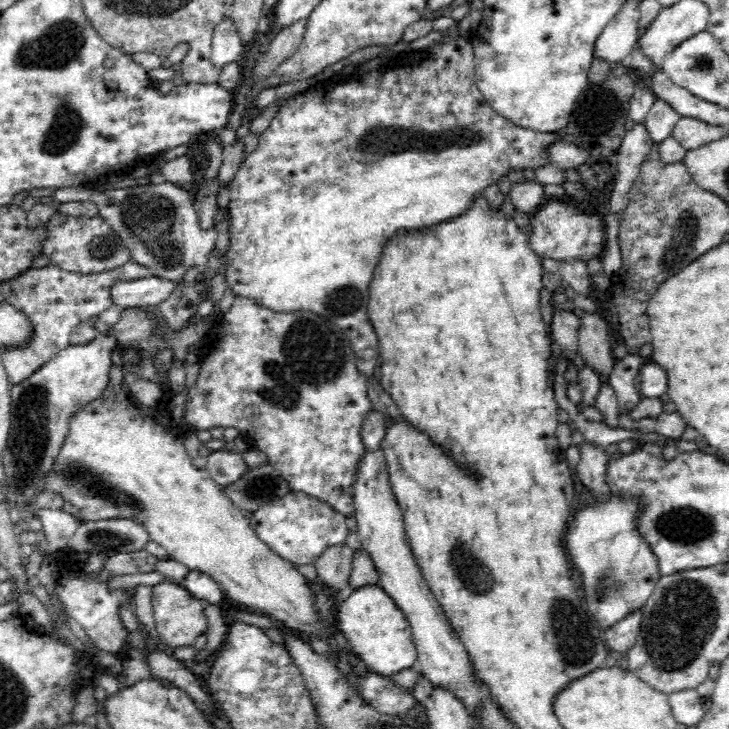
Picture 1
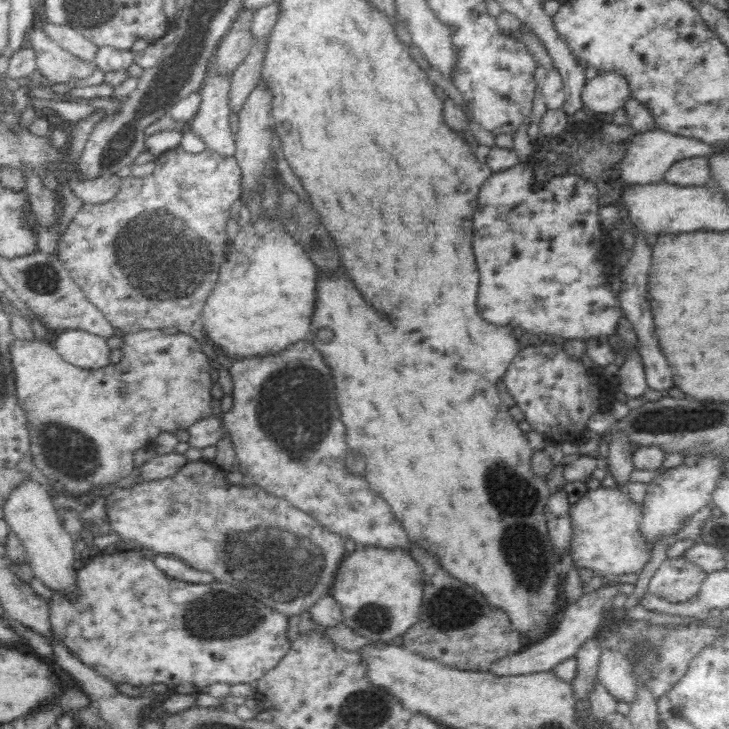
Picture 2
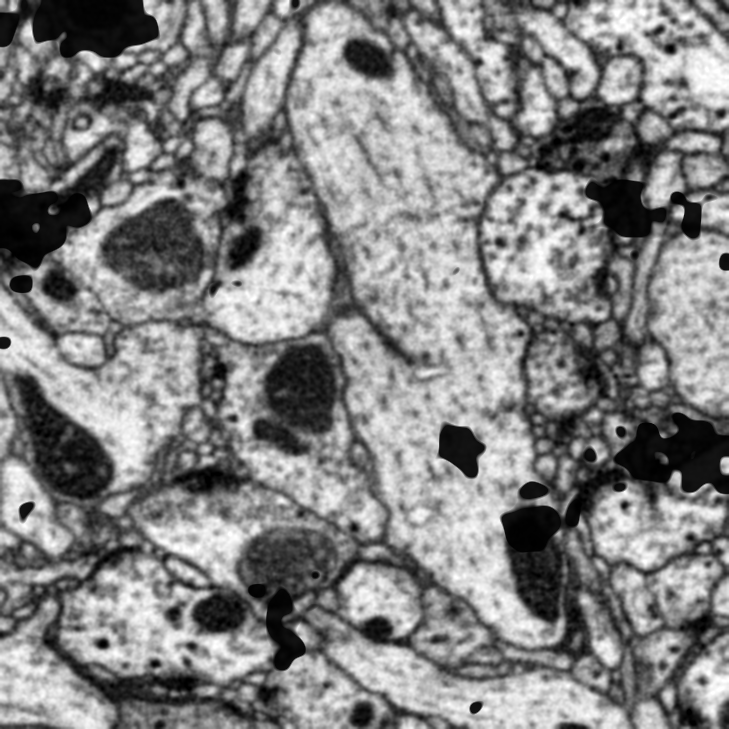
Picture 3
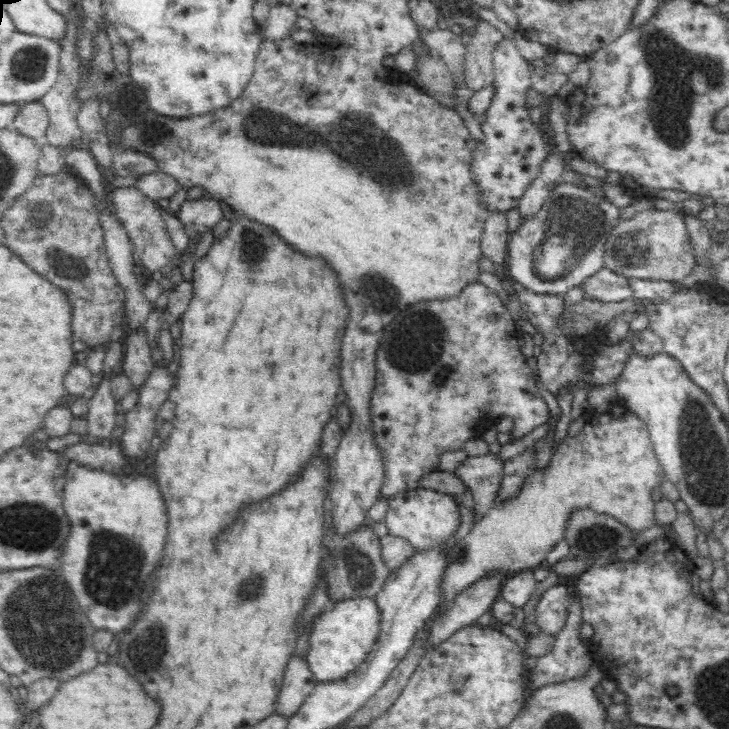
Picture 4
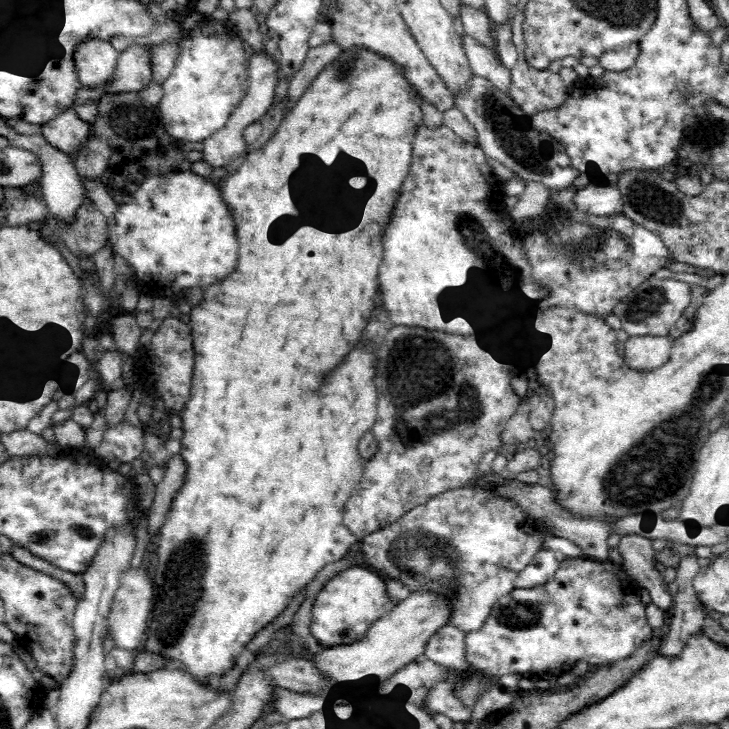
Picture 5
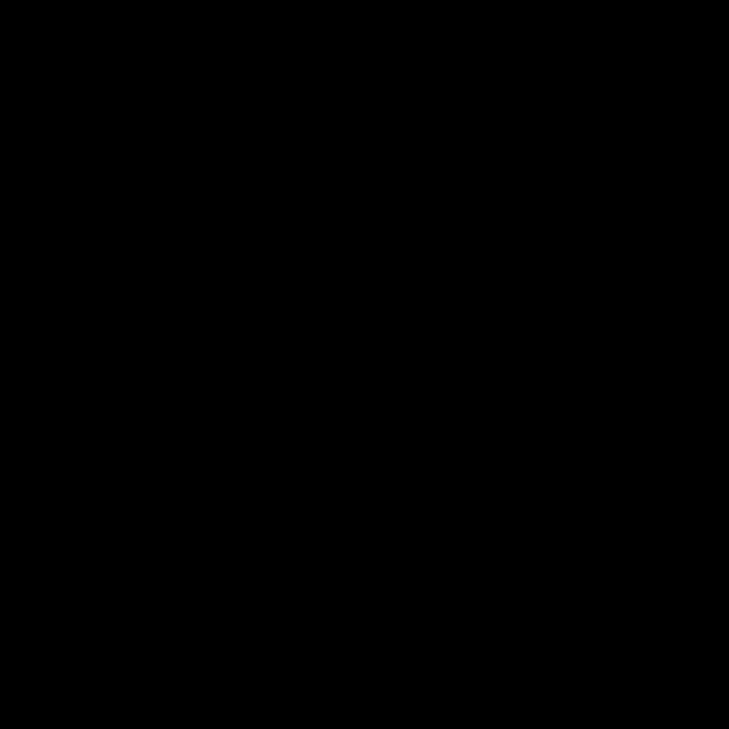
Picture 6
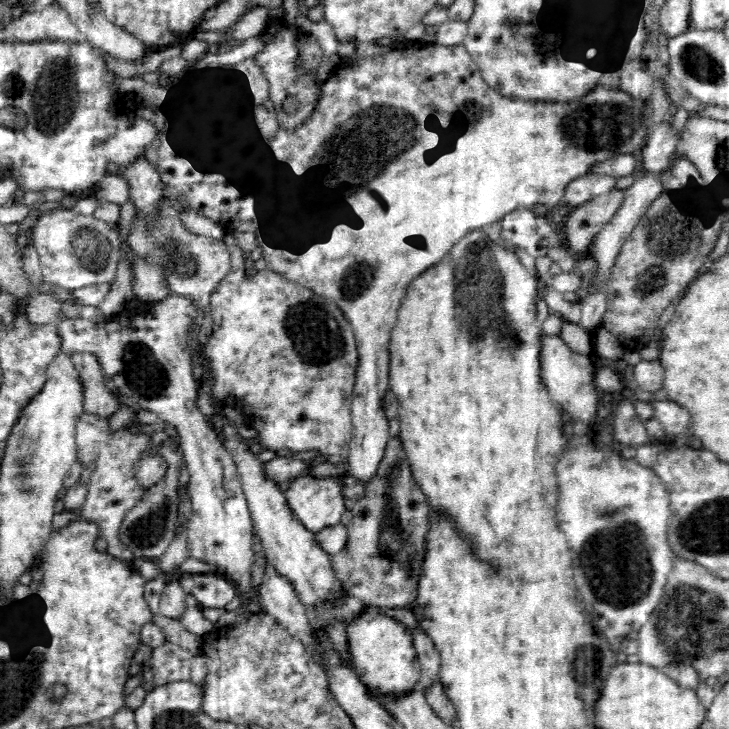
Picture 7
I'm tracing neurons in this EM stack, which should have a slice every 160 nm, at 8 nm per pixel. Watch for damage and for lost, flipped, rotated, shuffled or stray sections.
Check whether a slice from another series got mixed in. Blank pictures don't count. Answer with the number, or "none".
none

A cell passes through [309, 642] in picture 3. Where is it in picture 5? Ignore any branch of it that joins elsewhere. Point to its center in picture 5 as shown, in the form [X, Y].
[446, 647]

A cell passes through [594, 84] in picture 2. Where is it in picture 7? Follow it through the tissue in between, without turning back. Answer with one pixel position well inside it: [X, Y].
[712, 1]

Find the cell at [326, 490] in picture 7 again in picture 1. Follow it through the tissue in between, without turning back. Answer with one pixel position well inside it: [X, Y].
[300, 529]

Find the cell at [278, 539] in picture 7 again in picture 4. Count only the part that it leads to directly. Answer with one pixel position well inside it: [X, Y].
[409, 600]

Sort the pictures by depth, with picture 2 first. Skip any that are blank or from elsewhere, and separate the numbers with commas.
2, 3, 5, 1, 4, 7

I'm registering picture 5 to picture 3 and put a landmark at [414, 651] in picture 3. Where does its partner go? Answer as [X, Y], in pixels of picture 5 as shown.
[314, 651]

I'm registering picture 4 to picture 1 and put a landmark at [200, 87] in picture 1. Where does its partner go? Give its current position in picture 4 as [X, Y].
[528, 87]

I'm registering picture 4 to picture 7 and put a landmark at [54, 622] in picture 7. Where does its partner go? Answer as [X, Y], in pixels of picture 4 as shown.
[674, 622]

